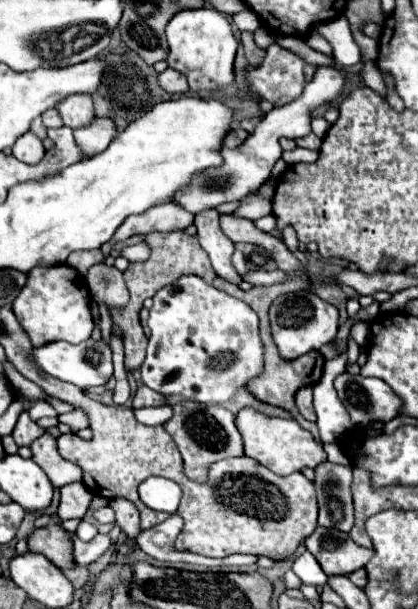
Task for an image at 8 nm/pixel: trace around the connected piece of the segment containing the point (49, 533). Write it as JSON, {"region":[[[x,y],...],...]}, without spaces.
{"region":[[[47,525],[43,529],[35,529],[29,537],[29,551],[45,555],[59,569],[73,567],[73,543],[69,533],[61,525]]]}

